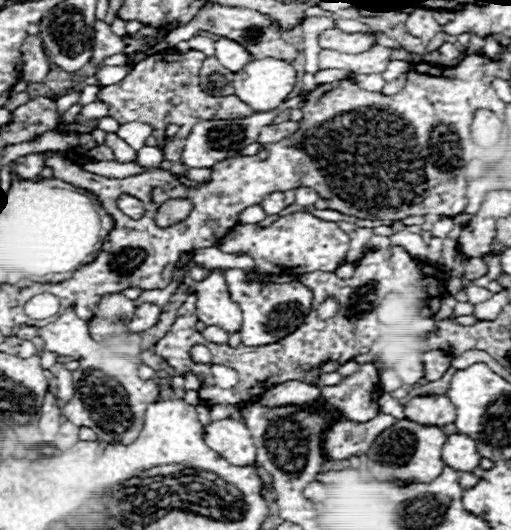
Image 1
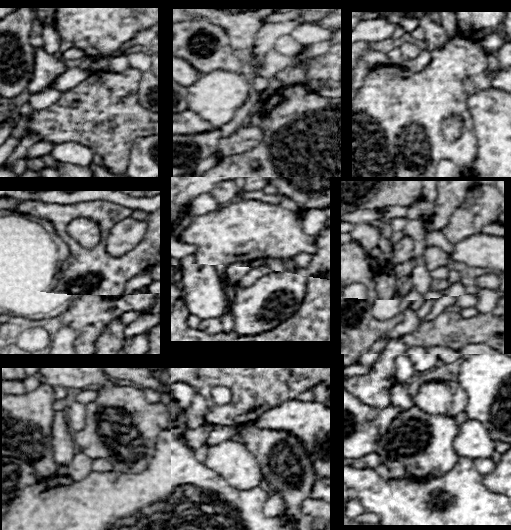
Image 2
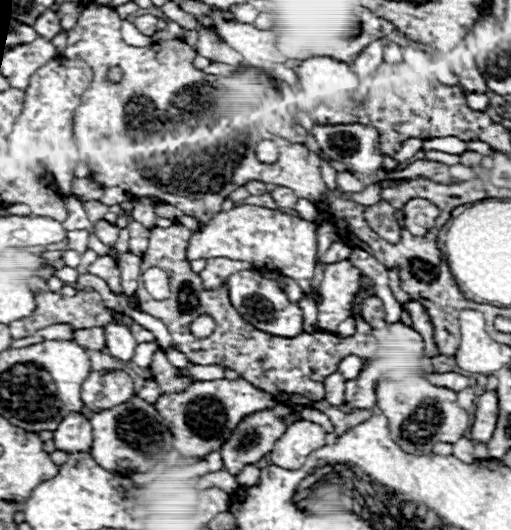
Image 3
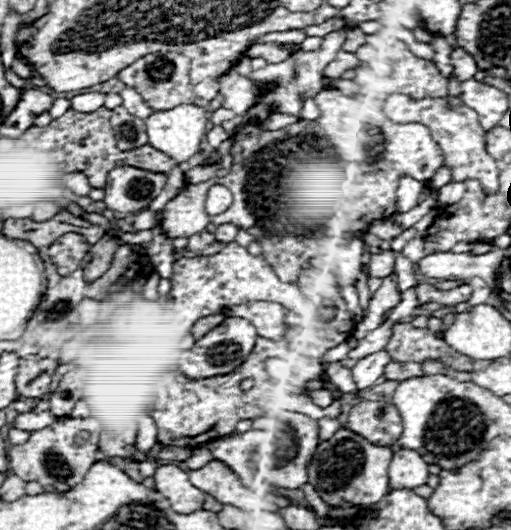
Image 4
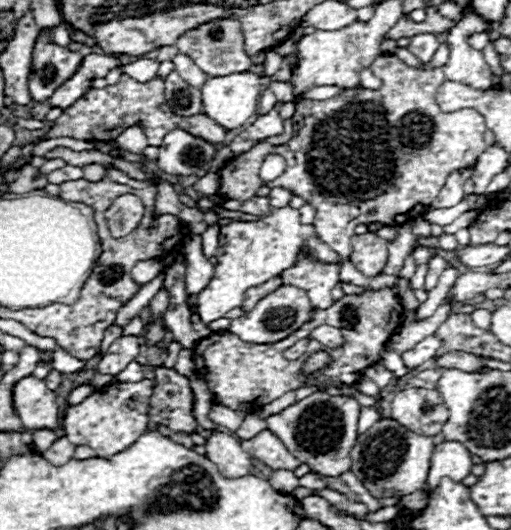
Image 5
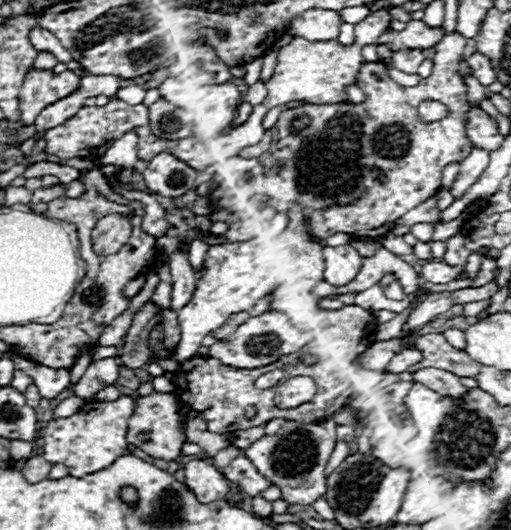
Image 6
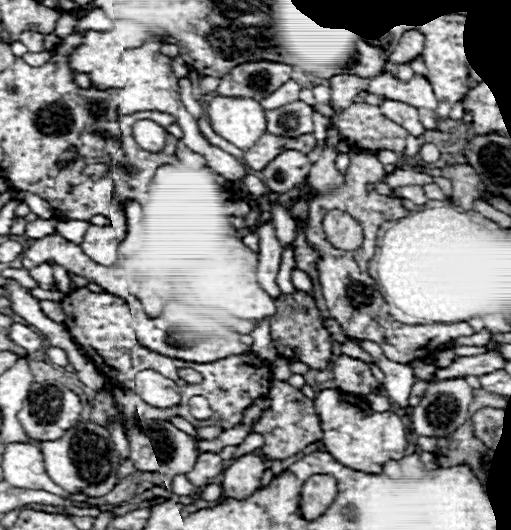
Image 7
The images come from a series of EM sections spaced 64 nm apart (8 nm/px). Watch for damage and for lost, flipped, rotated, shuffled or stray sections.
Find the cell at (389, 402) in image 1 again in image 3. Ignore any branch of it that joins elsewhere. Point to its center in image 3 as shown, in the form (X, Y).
(151, 392)

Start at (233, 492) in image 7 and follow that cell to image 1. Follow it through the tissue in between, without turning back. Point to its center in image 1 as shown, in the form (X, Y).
(230, 439)

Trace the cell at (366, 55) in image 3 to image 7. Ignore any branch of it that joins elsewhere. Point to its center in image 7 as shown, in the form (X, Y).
(289, 94)

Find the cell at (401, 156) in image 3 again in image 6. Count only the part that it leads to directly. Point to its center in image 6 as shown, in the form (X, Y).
(125, 153)

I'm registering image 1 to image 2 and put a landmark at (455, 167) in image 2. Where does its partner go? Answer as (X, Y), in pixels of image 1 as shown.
(485, 171)

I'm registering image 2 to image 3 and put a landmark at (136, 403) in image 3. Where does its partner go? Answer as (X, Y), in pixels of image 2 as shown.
(410, 414)

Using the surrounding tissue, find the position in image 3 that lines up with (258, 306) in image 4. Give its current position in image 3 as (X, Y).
(224, 261)

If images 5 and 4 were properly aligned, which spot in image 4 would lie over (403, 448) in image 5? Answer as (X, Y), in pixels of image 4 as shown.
(359, 462)

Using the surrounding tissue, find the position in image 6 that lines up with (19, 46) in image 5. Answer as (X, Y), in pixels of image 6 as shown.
(9, 63)

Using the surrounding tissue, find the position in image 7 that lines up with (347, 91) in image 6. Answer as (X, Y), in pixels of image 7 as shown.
(97, 72)

